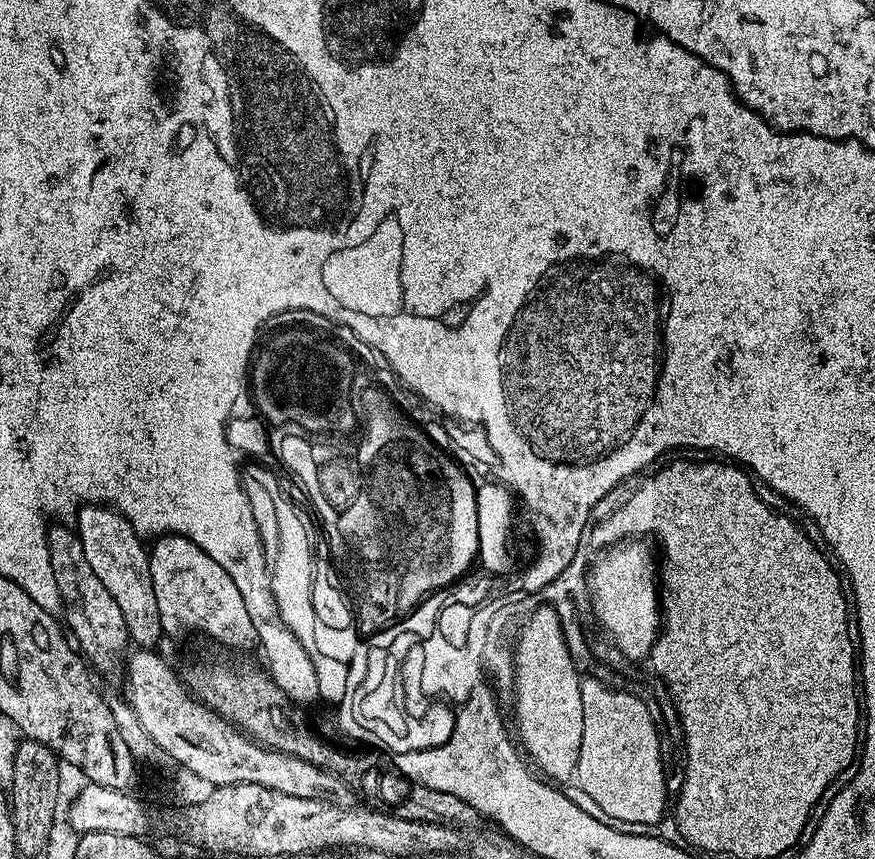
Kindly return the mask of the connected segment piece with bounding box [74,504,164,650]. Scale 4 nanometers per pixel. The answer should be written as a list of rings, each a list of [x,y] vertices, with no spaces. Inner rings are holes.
[[[102,504],[83,505],[74,517],[74,531],[82,542],[82,550],[86,550],[86,559],[90,561],[94,574],[98,574],[102,586],[110,590],[114,602],[118,602],[122,609],[122,618],[126,618],[131,643],[144,650],[155,649],[164,627],[158,614],[158,598],[154,598],[148,561],[149,549],[145,541],[115,507]]]

